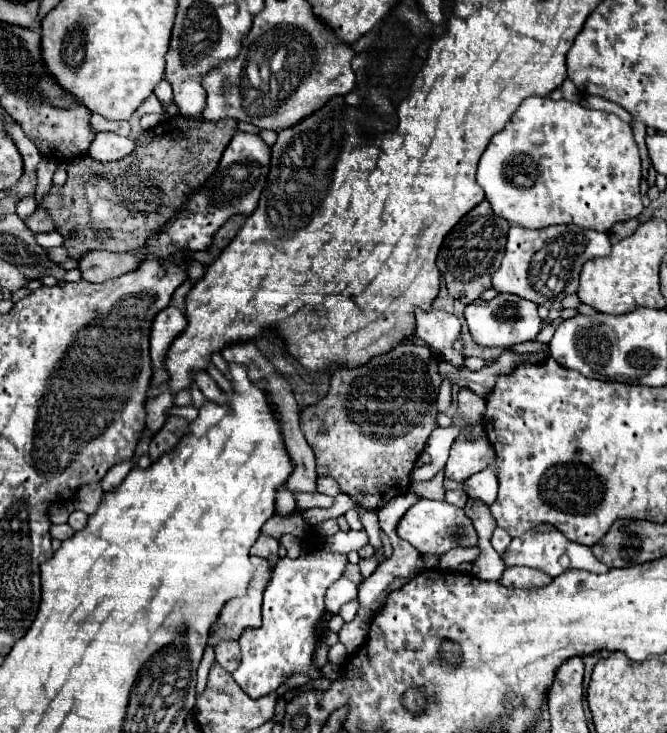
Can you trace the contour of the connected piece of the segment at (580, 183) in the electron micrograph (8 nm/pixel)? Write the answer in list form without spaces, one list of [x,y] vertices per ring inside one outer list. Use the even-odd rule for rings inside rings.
[[[548,96],[526,98],[506,128],[490,140],[480,158],[476,180],[500,218],[526,228],[576,224],[608,232],[614,224],[636,218],[644,210],[640,200],[640,152],[630,124],[616,114],[588,110],[564,98],[558,102]]]

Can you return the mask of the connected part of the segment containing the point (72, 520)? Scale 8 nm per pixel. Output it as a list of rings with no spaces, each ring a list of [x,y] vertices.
[[[74,510],[68,518],[68,524],[74,528],[74,530],[82,530],[86,524],[88,524],[88,514],[84,514],[82,510]]]

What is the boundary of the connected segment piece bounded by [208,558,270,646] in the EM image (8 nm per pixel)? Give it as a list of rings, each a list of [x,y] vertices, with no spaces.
[[[256,560],[256,574],[252,576],[248,584],[248,592],[240,598],[232,598],[218,618],[218,624],[214,632],[208,638],[210,646],[216,646],[224,640],[238,640],[244,630],[258,628],[260,618],[260,606],[262,606],[262,592],[270,578],[270,564],[268,560]]]

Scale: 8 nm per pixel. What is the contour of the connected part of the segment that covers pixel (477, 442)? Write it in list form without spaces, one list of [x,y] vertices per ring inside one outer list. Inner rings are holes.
[[[460,434],[452,444],[444,474],[456,482],[464,482],[472,474],[482,472],[494,456],[494,448],[486,436],[472,438],[468,434]]]

